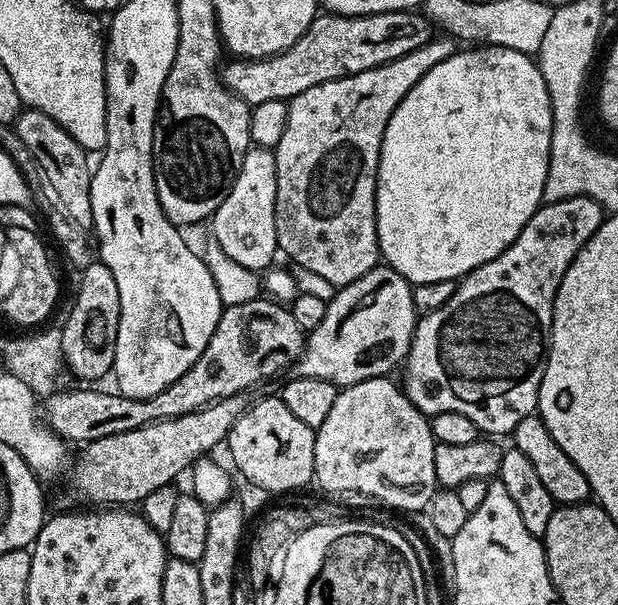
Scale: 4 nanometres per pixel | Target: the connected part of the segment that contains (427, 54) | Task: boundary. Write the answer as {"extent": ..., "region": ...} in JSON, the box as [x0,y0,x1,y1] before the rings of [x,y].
{"extent":[276,38,454,288],"region":[[[433,38],[427,40],[418,50],[410,50],[402,58],[394,62],[386,62],[374,70],[362,70],[362,74],[354,74],[346,78],[338,78],[330,82],[322,82],[322,86],[310,86],[310,90],[302,90],[293,100],[287,101],[288,113],[286,114],[286,130],[282,130],[282,138],[276,147],[276,243],[279,251],[284,252],[300,268],[305,268],[308,272],[313,272],[320,280],[332,284],[336,288],[344,288],[350,282],[362,278],[371,268],[377,267],[381,263],[382,257],[378,246],[378,234],[376,233],[376,175],[378,174],[378,158],[380,157],[380,147],[382,146],[382,134],[386,134],[386,122],[390,122],[390,114],[406,98],[406,94],[438,62],[450,58],[454,51],[454,44],[451,39]]]}

